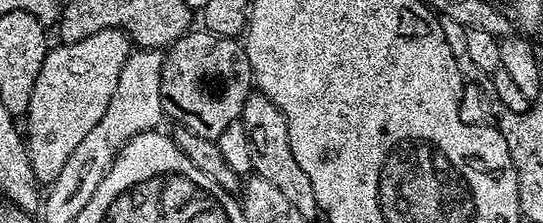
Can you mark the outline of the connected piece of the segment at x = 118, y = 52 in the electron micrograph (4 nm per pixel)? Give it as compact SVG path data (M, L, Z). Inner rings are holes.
M121 29L97 31L97 35L89 35L80 41L59 43L56 49L55 46L48 48L25 114L27 154L33 175L40 183L57 179L77 143L105 115L117 91L118 76L132 52L133 42Z

